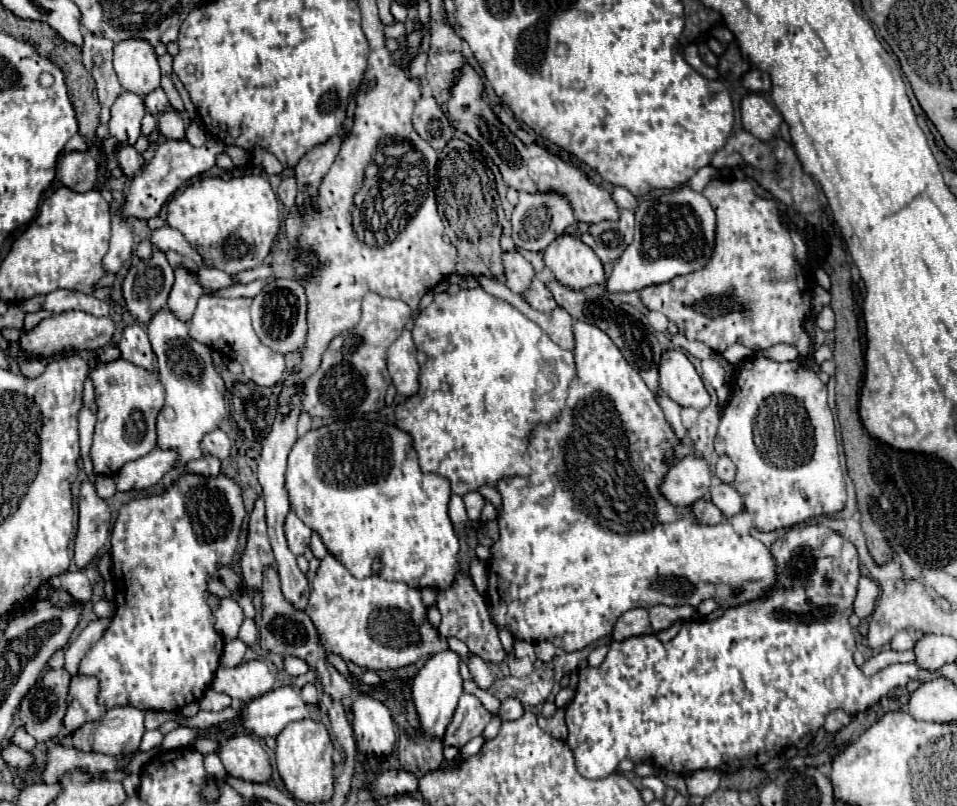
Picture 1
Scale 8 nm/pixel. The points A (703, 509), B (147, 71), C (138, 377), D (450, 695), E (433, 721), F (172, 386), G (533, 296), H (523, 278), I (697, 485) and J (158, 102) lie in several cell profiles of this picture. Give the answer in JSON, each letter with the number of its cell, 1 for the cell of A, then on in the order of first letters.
{"A":1,"B":2,"C":3,"D":4,"E":4,"F":5,"G":6,"H":7,"I":8,"J":9}

